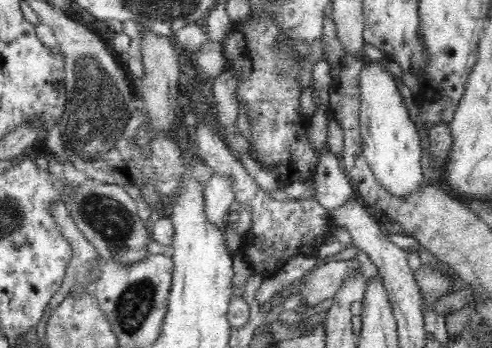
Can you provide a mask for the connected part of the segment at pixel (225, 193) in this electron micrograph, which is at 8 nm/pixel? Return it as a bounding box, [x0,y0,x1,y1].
[205,175,235,226]

